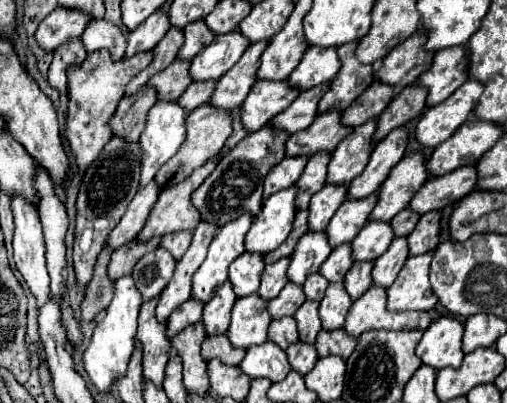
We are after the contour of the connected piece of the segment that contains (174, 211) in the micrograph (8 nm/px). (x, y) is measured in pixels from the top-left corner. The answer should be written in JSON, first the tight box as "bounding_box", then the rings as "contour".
{"bounding_box":[139,154,221,242],"contour":[[[215,154],[209,162],[205,162],[205,166],[197,168],[191,176],[187,176],[179,184],[167,186],[161,192],[157,206],[151,210],[151,216],[139,234],[141,242],[145,242],[153,236],[163,236],[169,232],[195,228],[201,222],[201,214],[195,210],[195,206],[191,202],[191,194],[215,170],[219,158],[221,158],[221,154]]]}

